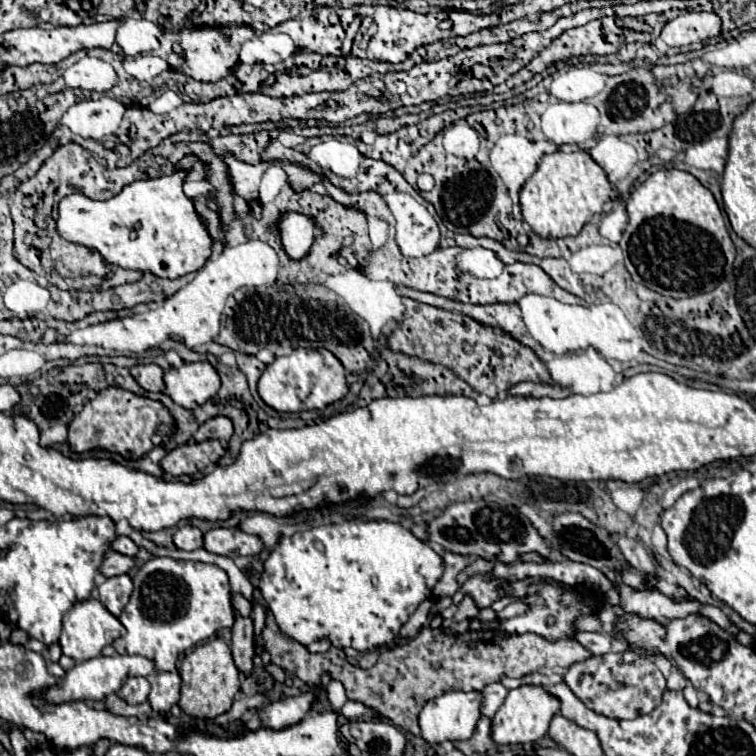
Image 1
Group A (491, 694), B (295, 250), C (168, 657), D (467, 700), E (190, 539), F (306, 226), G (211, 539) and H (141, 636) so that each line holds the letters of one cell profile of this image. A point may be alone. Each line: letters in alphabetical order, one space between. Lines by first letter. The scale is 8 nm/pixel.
A
B F
C H
D
E
G

